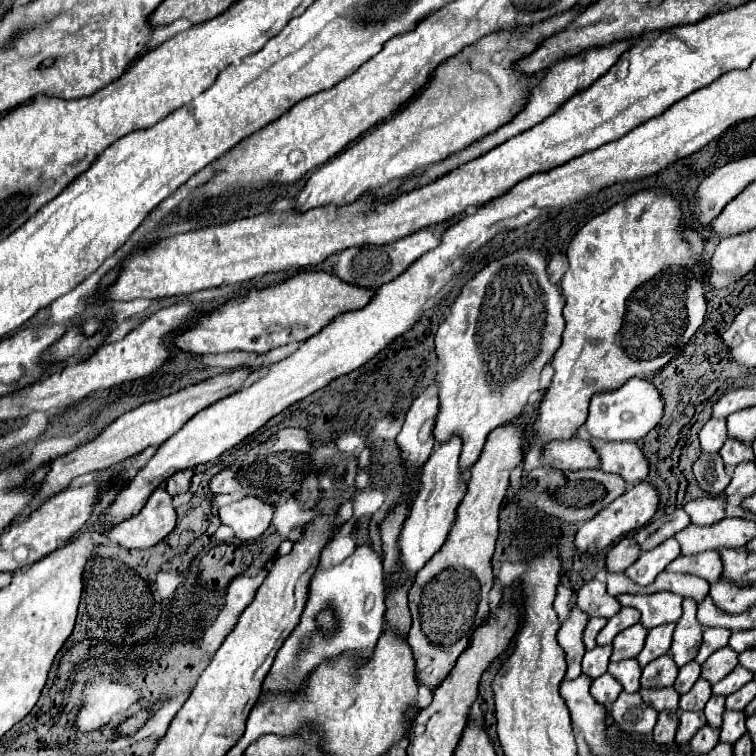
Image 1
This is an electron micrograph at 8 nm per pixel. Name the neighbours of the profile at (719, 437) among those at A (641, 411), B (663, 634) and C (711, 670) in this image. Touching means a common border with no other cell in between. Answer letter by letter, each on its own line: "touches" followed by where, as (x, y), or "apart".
A: apart
B: apart
C: apart

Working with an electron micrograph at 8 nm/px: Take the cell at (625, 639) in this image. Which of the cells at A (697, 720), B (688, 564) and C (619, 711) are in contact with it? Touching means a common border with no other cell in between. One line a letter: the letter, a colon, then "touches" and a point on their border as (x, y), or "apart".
A: apart
B: apart
C: apart

